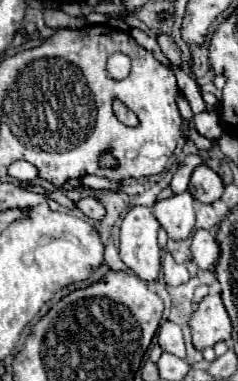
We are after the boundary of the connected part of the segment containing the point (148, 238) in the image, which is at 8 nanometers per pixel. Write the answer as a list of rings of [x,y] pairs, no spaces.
[[[131,207],[121,223],[119,255],[129,269],[149,283],[153,283],[161,271],[161,255],[157,245],[159,229],[161,223],[149,207]]]

